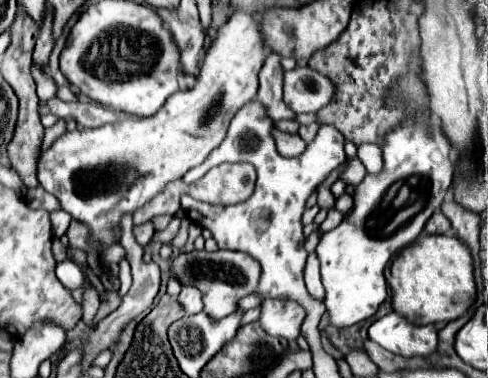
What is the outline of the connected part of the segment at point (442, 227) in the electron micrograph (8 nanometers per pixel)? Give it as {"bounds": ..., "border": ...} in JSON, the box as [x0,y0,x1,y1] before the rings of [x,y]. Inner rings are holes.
{"bounds":[425,212,451,234],"border":[[[435,212],[431,218],[429,218],[429,222],[425,224],[425,234],[445,234],[447,230],[451,228],[451,224],[449,224],[449,220],[445,218],[445,214],[443,212]]]}

